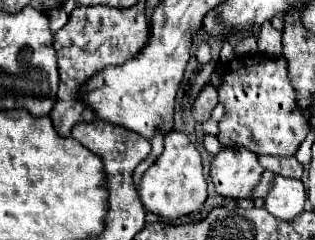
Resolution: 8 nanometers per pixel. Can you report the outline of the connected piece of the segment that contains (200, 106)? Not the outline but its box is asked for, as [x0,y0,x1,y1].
[193,85,217,123]

